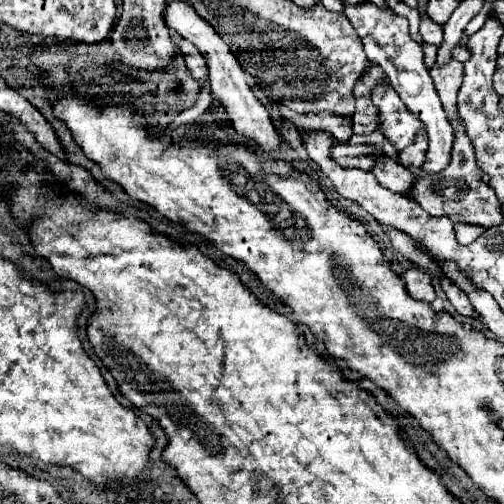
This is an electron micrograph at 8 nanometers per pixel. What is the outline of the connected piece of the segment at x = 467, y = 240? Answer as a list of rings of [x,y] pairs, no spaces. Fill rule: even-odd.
[[[454,223],[454,231],[456,231],[456,239],[460,245],[470,245],[474,239],[478,239],[484,233],[482,227],[464,225],[464,223]]]

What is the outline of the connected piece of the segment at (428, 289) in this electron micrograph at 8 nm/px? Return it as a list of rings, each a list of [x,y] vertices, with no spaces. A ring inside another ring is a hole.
[[[408,269],[400,275],[406,283],[406,291],[414,297],[414,299],[420,299],[420,301],[426,301],[426,303],[432,303],[436,299],[434,291],[432,291],[432,281],[430,281],[430,275],[422,269]]]

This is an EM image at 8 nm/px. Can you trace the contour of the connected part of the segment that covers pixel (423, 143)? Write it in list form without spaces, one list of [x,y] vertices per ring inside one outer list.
[[[420,129],[416,133],[416,141],[398,153],[398,161],[404,167],[422,167],[426,161],[426,151],[428,151],[428,135],[426,129]]]

